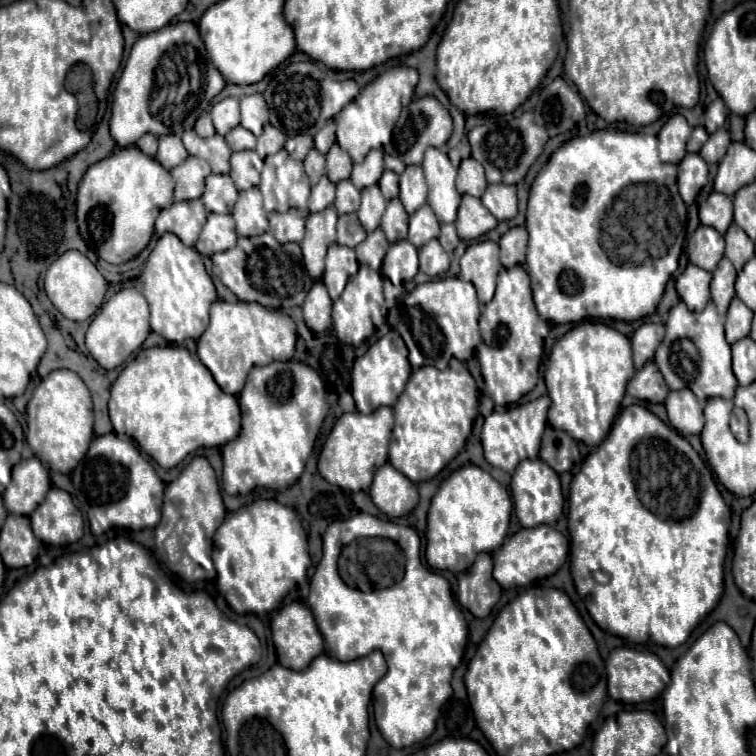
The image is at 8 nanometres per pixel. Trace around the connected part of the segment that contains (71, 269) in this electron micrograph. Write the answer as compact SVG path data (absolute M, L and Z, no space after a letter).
M69 250L69 252L61 254L49 266L49 270L45 274L45 292L51 300L51 304L65 318L83 322L89 316L93 316L97 312L97 308L103 304L103 298L105 298L105 292L107 292L107 282L85 254L81 254L77 250Z

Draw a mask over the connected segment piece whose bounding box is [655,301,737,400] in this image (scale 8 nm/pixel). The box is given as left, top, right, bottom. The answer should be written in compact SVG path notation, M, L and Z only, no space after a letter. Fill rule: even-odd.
M680 301L677 306L671 308L669 318L665 322L667 336L665 336L665 340L661 342L661 346L655 352L655 364L661 368L661 374L665 376L665 382L667 382L667 386L671 390L683 390L687 386L687 388L693 390L693 394L699 400L707 400L707 398L713 398L713 396L719 396L719 398L733 398L735 396L737 378L733 376L733 370L731 370L731 346L727 344L725 338L726 314L727 312L725 312L725 316L721 316L713 301L708 302L707 308L703 312L688 310L683 301ZM679 338L693 340L693 344L697 346L697 350L701 354L699 372L697 372L697 376L695 376L693 382L683 382L681 378L677 378L677 374L673 372L673 368L669 364L669 348Z

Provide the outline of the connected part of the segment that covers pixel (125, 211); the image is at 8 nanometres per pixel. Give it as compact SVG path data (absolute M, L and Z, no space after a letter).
M137 146L117 148L111 156L99 160L97 164L89 166L85 172L79 190L77 190L77 224L79 234L87 242L87 246L105 262L109 264L123 264L133 260L151 240L153 224L161 208L169 208L173 204L173 178L169 170L161 168L155 158L145 156Z

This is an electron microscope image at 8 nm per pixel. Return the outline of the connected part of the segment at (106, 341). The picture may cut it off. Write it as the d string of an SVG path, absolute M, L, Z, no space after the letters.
M123 288L115 292L109 302L105 302L99 312L95 314L93 322L89 324L85 344L89 354L97 360L97 364L105 370L113 370L119 364L123 364L149 336L149 306L143 294L135 288Z

